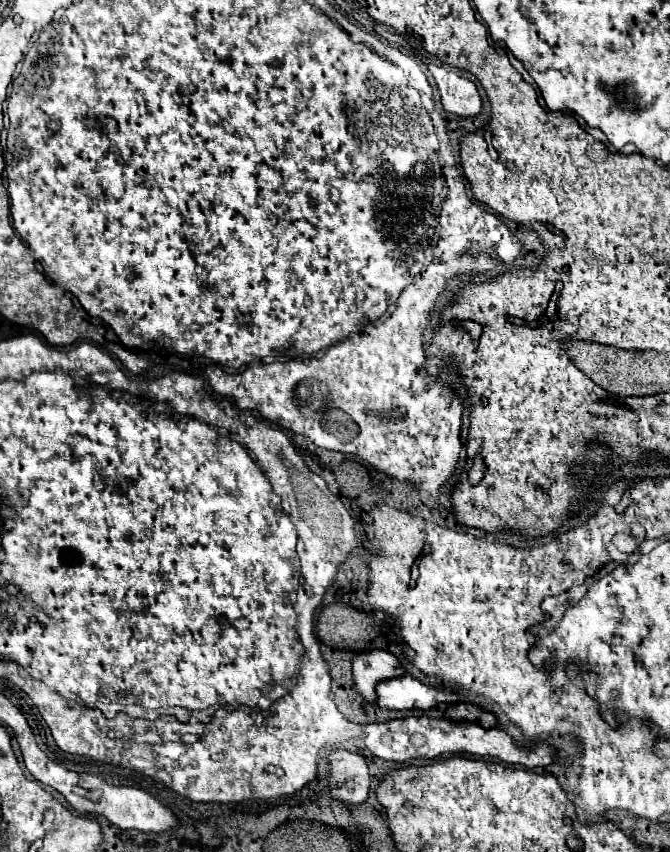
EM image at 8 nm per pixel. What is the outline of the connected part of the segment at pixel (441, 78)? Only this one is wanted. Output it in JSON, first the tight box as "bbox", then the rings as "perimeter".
{"bbox":[428,63,482,117],"perimeter":[[[430,63],[428,69],[436,79],[440,99],[446,111],[456,113],[460,117],[474,117],[480,113],[482,99],[478,95],[476,85],[470,79],[460,77],[454,71],[448,71],[434,63]]]}

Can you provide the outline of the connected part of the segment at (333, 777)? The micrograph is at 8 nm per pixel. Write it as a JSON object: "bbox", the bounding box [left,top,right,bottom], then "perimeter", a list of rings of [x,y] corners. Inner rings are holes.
{"bbox":[330,749,370,803],"perimeter":[[[338,749],[330,755],[330,795],[338,801],[364,803],[370,791],[370,773],[358,753]]]}

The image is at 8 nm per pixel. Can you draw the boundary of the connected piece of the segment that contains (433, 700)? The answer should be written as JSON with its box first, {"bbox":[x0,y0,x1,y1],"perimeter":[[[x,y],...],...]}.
{"bbox":[376,673,456,711],"perimeter":[[[408,673],[402,677],[380,681],[376,685],[376,695],[376,705],[388,711],[430,709],[442,701],[456,701],[456,695],[452,691],[424,685]]]}

